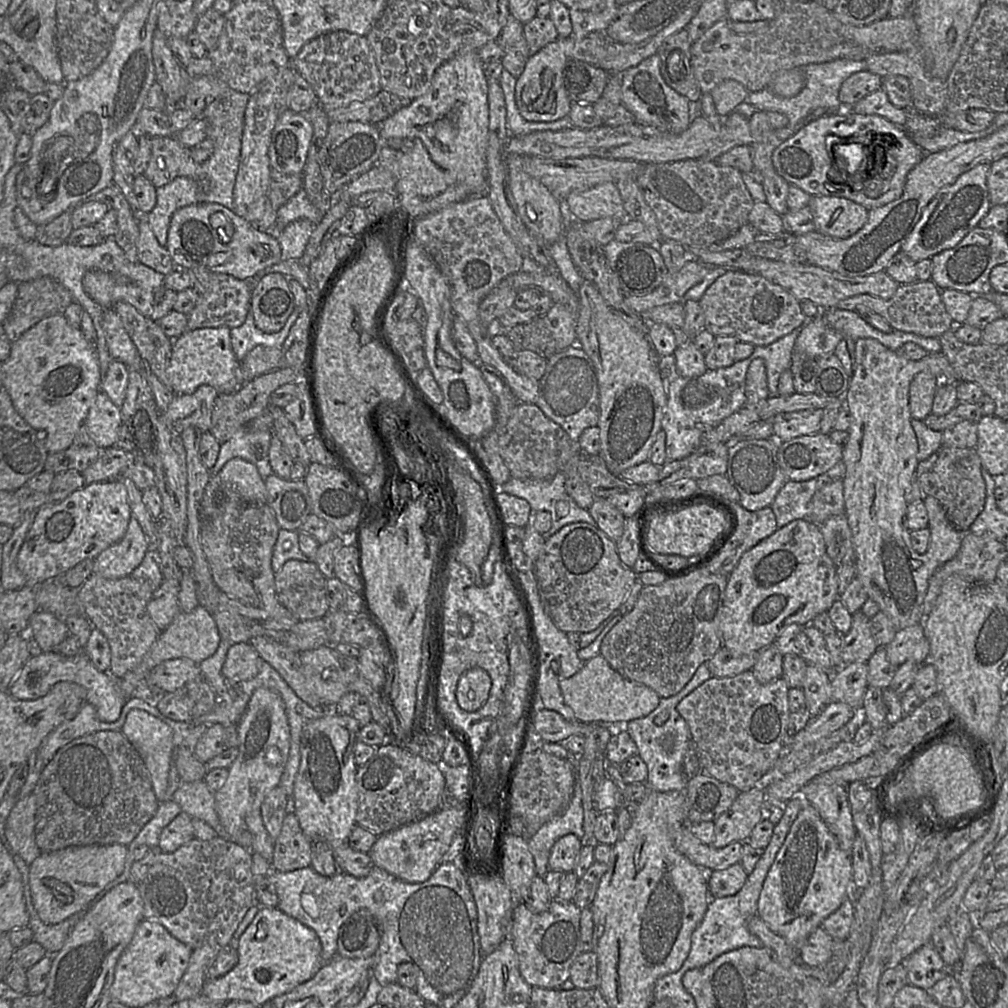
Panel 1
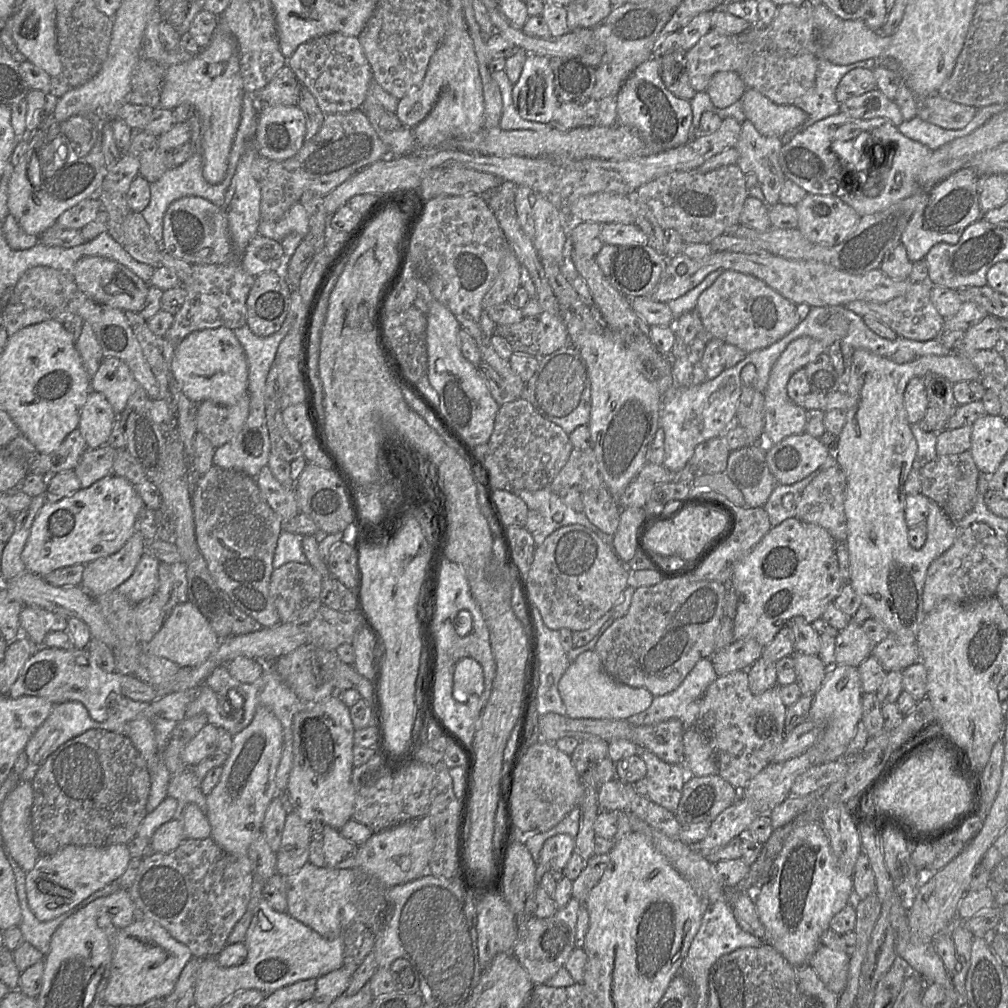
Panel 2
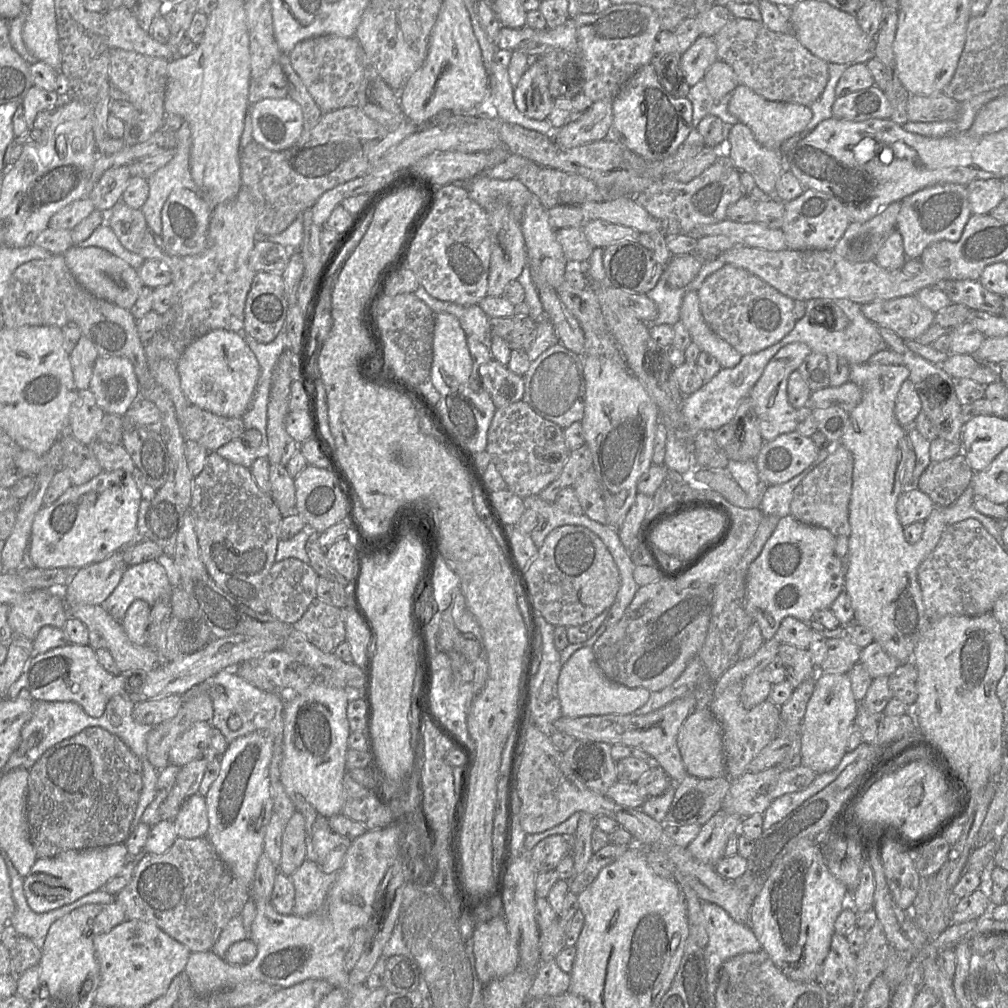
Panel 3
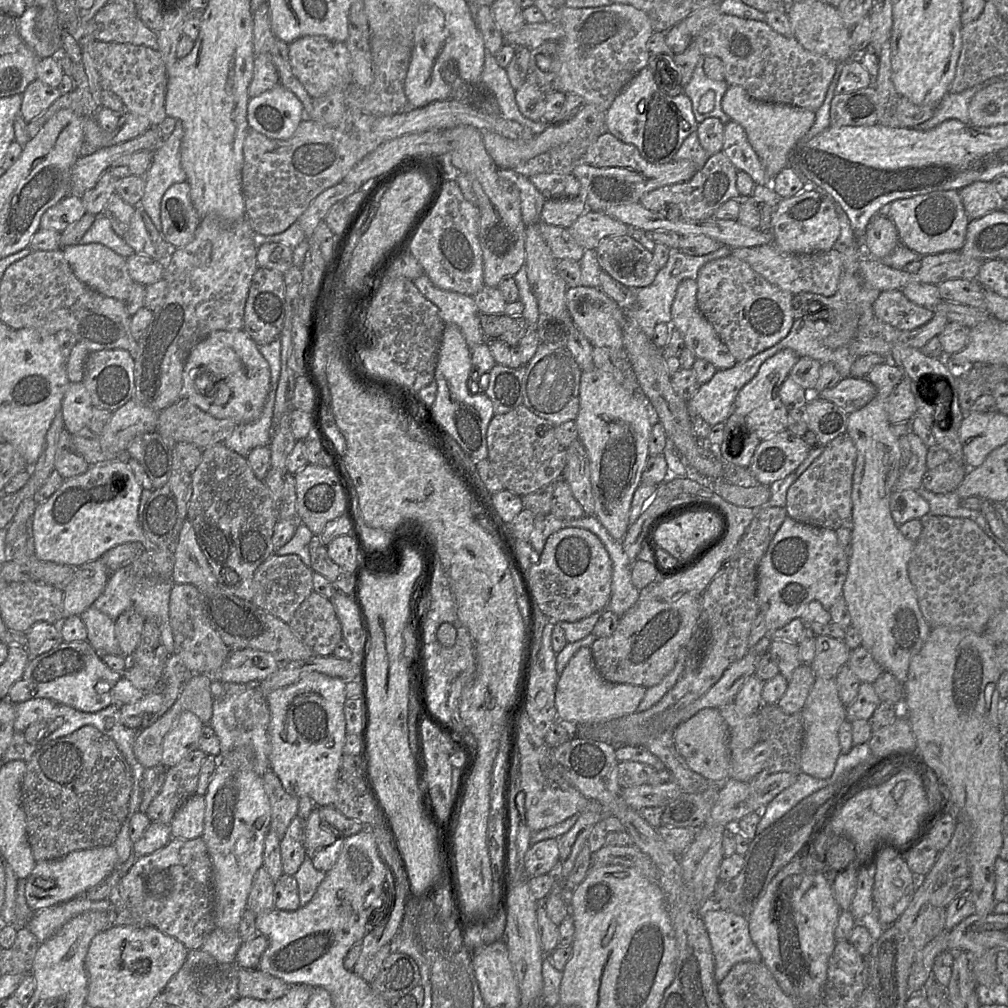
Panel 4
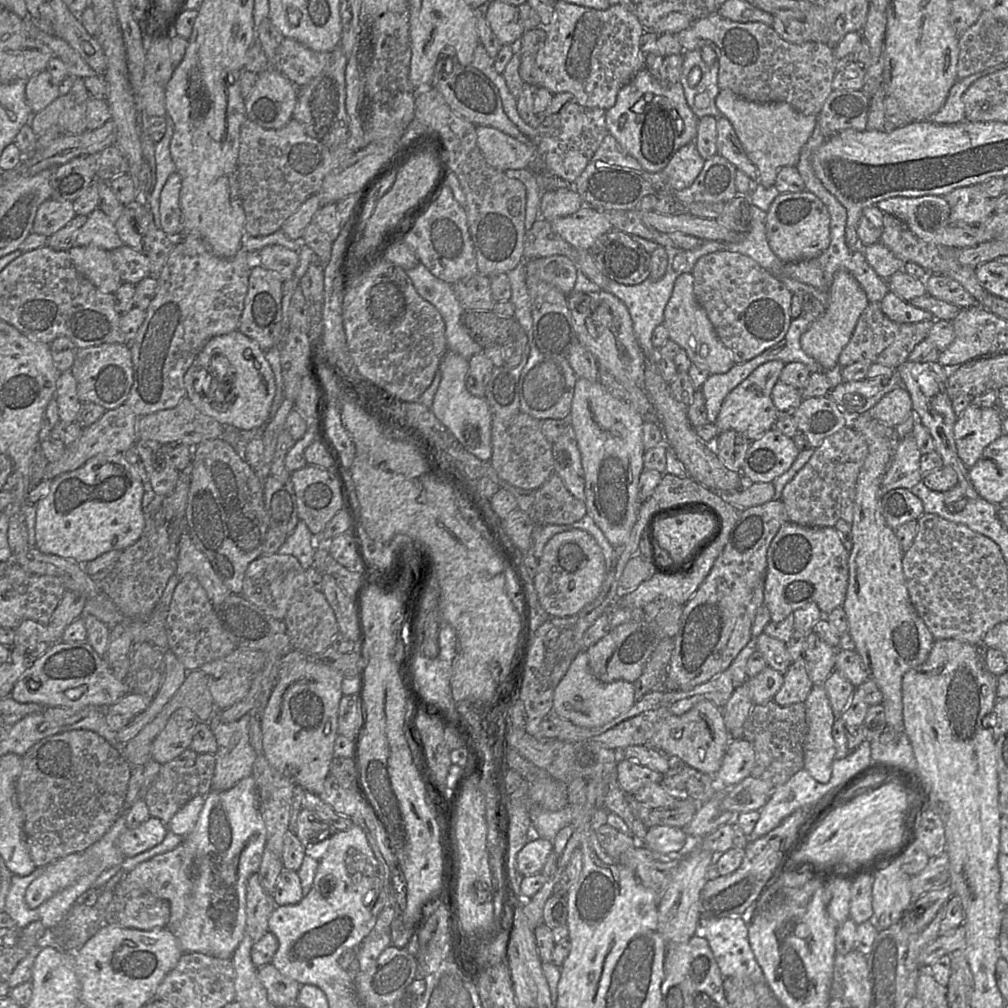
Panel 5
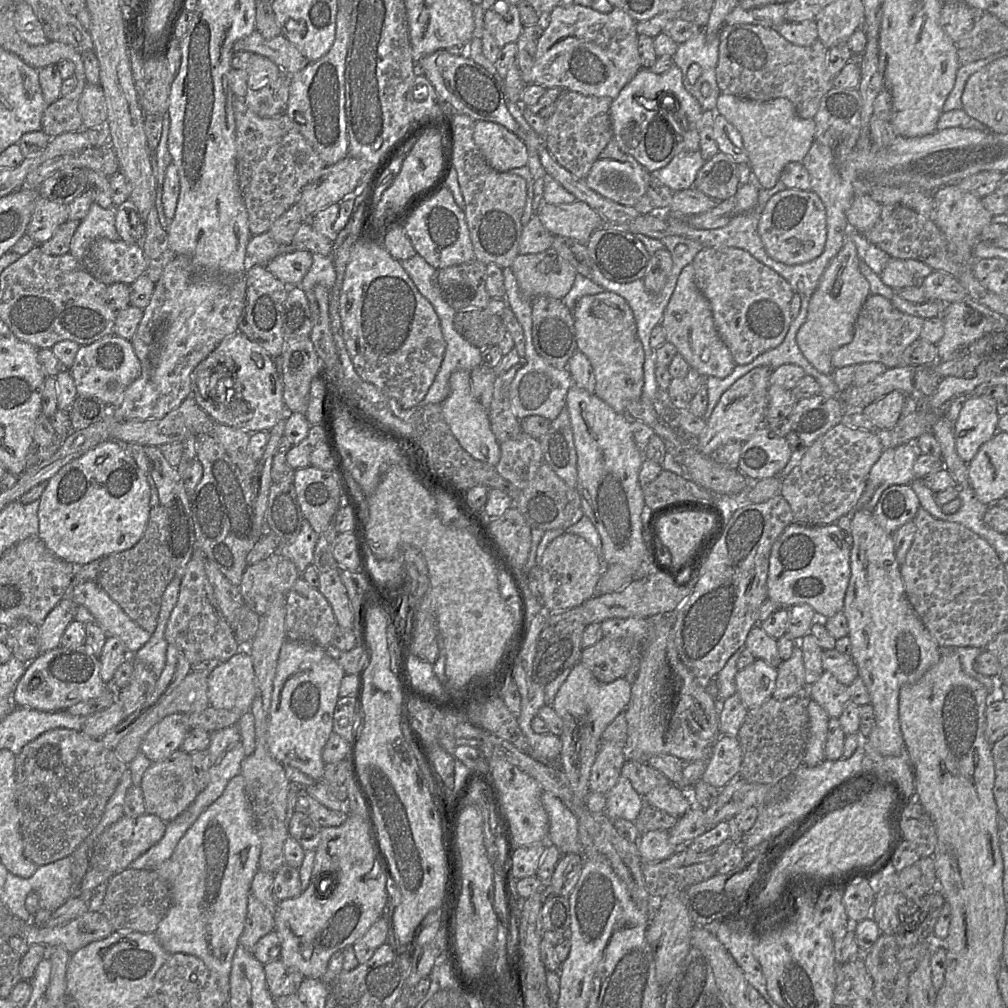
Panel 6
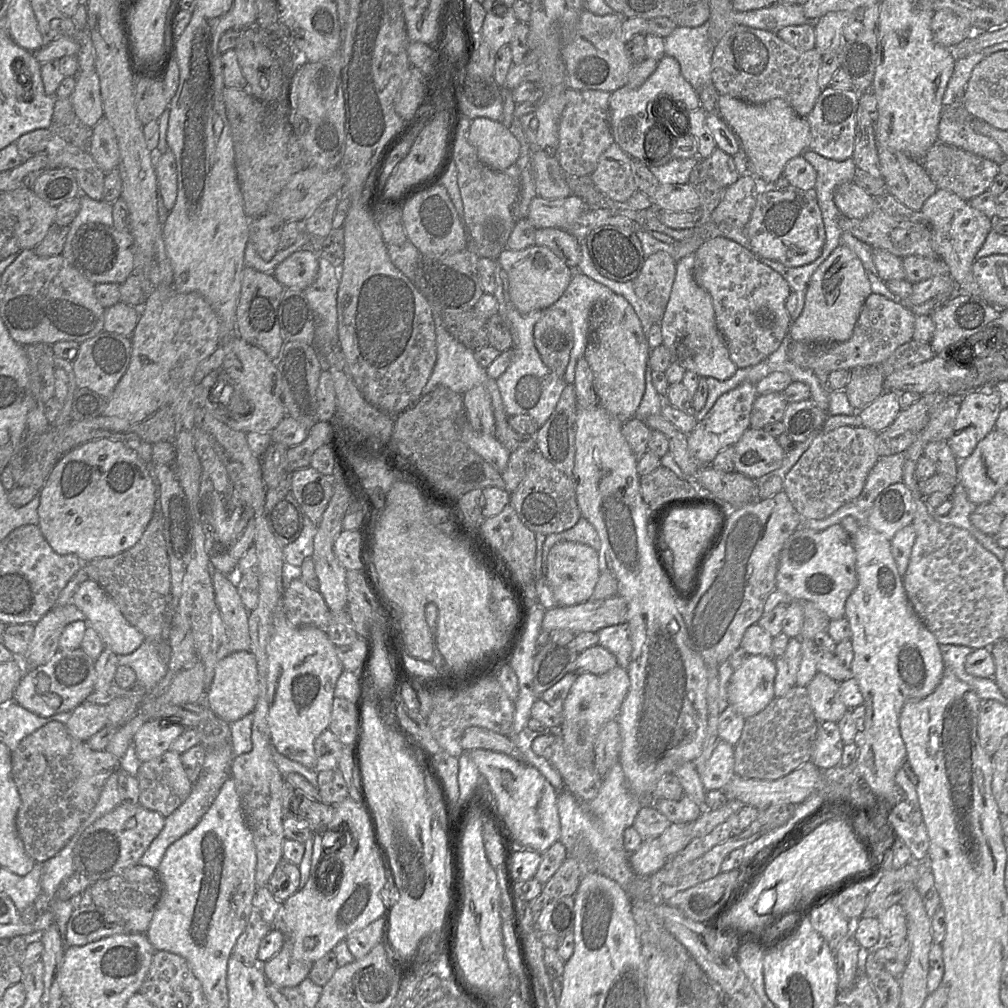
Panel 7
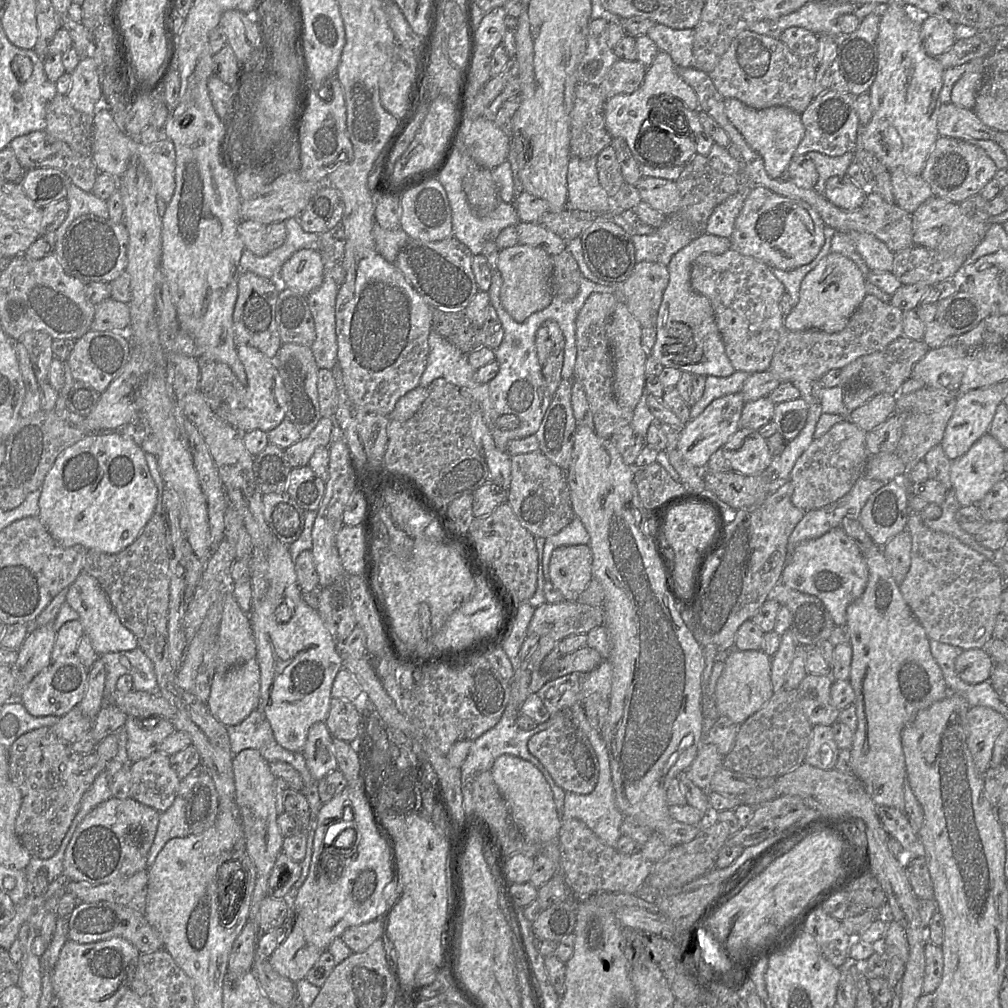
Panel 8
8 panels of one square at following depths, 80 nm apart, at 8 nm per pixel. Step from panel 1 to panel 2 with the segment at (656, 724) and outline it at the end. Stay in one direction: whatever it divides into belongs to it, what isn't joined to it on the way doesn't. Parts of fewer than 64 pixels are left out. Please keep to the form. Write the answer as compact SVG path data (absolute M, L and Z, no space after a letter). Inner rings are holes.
M702 658L674 691L654 696L648 709L626 720L632 725L641 726L676 718L682 722L684 730L697 727L700 699L717 677L710 658ZM638 746L638 756L640 756L647 766L646 780L647 780L647 795L646 797L650 799L653 803L667 809L670 812L675 812L677 806L680 802L683 785L687 779L688 772L685 765L685 755L684 764L669 764L658 758L654 753L645 747Z

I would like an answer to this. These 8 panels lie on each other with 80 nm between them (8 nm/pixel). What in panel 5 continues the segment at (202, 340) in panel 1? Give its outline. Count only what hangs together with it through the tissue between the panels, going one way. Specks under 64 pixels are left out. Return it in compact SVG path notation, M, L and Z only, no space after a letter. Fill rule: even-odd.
M238 330L232 331L224 335L215 336L205 344L203 349L199 352L199 354L196 356L196 358L192 362L191 366L186 371L184 375L184 385L186 389L186 397L192 402L192 404L201 413L214 418L216 421L218 421L225 427L234 427L239 430L252 430L252 429L256 429L265 425L266 422L270 419L270 409L271 409L271 405L272 405L272 402L275 396L275 391L276 391L274 373L272 371L272 368L269 362L265 358L264 351L259 347L259 345L253 340L251 340L250 338L248 338L246 335L239 332ZM197 370L199 370L198 373L201 371L200 383L199 381L195 382L195 379L194 379ZM193 380L194 380L194 383L196 383L196 385L198 384L197 391L195 390L195 387L193 385Z

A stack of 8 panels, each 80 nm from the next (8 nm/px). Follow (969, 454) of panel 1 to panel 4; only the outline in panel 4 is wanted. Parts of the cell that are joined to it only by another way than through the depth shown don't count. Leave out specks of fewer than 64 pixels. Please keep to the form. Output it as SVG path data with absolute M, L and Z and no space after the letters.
M964 455L963 460L955 460L951 458L935 468L928 469L923 475L922 486L933 493L944 494L954 492L965 478L967 472L968 467L964 462Z

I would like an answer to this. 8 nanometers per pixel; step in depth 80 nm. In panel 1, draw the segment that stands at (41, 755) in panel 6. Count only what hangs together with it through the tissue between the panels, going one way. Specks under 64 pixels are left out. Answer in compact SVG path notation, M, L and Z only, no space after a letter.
M121 731L94 732L60 748L42 771L34 795L35 842L41 852L91 844L128 846L152 819L160 804L140 754Z

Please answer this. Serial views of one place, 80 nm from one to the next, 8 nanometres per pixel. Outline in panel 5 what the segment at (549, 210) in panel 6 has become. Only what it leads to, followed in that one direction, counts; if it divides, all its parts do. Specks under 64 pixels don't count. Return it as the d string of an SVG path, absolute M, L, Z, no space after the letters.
M583 205L575 213L550 222L552 229L572 248L588 251L595 240L613 229L601 211Z

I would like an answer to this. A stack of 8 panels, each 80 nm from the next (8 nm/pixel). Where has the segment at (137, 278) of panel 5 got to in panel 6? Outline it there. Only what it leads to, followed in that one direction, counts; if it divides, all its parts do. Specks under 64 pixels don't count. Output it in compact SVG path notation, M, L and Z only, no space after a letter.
M100 238L95 241L88 254L92 254L97 262L97 266L92 268L92 277L105 285L130 285L139 276L146 274L147 259L142 248L122 239L111 241Z

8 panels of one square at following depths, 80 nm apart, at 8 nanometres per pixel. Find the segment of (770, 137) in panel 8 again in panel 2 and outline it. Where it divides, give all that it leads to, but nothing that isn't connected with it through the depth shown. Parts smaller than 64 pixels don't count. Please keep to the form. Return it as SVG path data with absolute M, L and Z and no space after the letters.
M747 88L740 101L746 119L764 136L780 138L807 119L802 109L791 104L776 104L755 89Z

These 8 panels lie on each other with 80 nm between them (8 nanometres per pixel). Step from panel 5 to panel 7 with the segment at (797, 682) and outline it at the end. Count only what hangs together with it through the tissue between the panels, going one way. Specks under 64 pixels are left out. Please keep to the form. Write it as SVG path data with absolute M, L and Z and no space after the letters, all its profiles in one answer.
M789 638L785 652L774 658L777 674L774 680L774 696L784 696L796 685L801 660L801 638Z

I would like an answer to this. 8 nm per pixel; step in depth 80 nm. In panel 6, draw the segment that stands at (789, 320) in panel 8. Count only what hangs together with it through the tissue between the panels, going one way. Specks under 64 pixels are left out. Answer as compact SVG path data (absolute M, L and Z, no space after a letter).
M847 235L838 254L829 262L813 292L805 322L799 328L796 341L806 359L822 374L830 375L835 370L831 363L832 354L853 340L855 323L863 304L870 295L870 284L860 271L860 258L852 239Z

